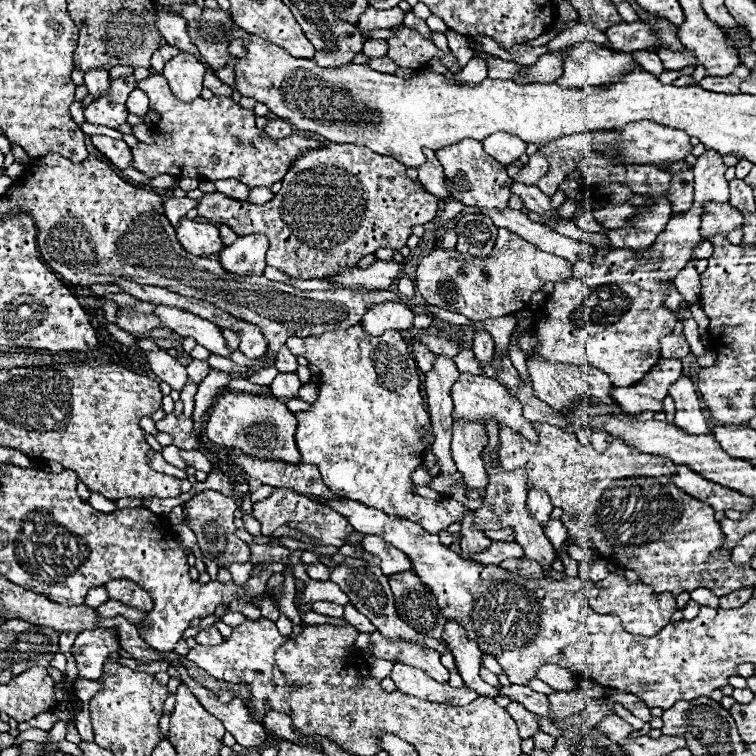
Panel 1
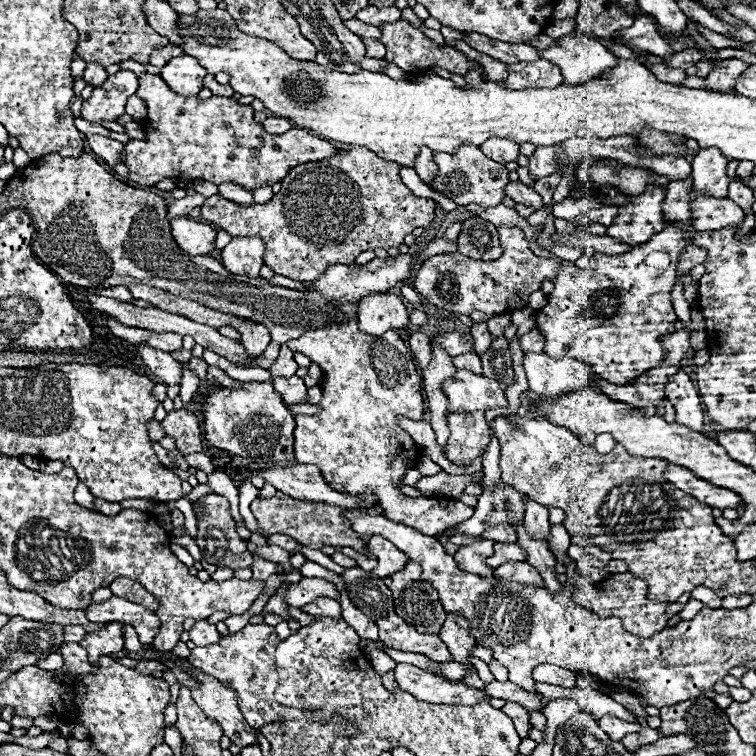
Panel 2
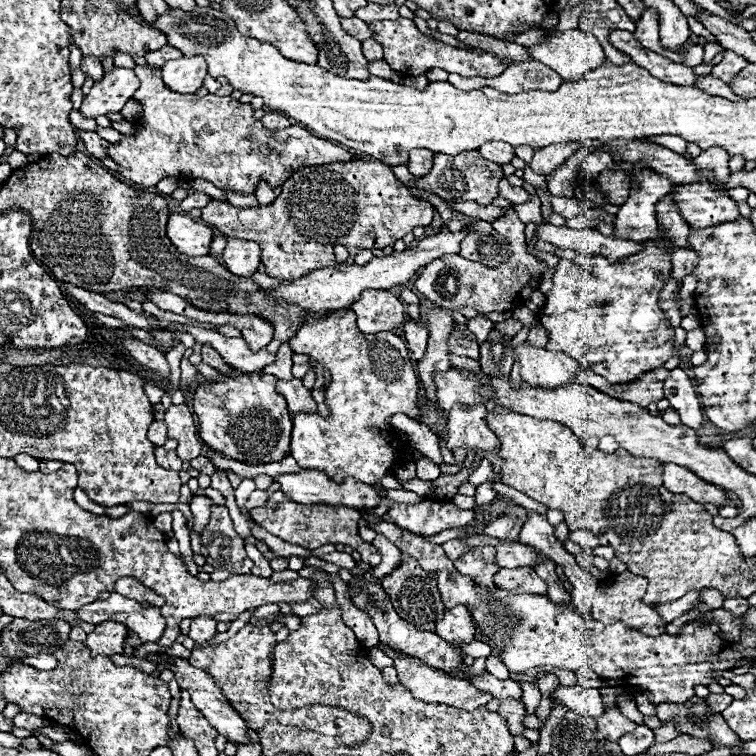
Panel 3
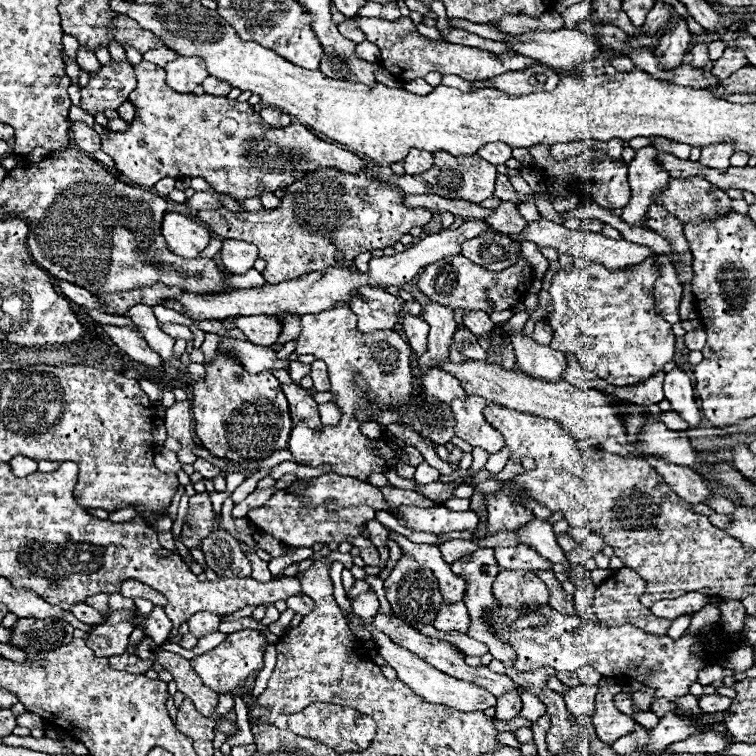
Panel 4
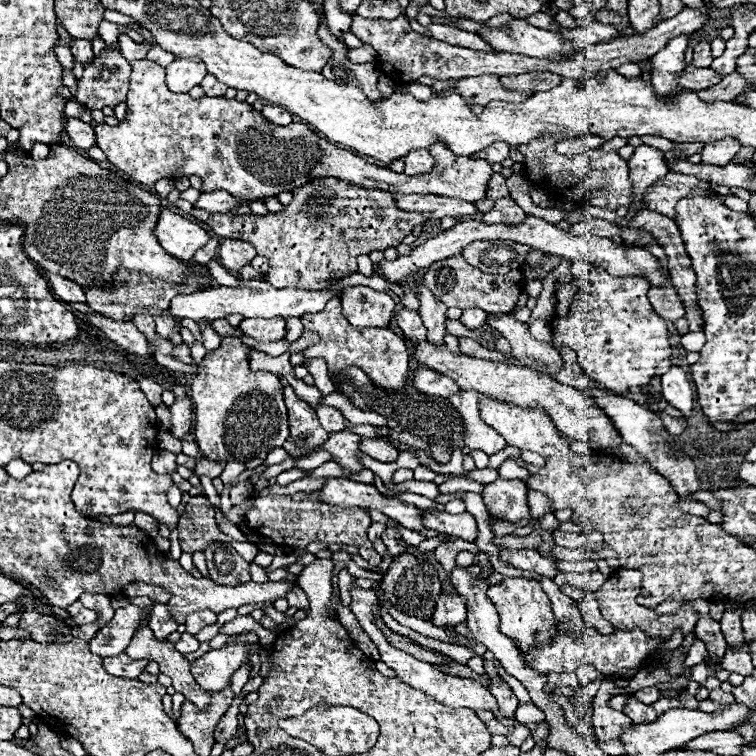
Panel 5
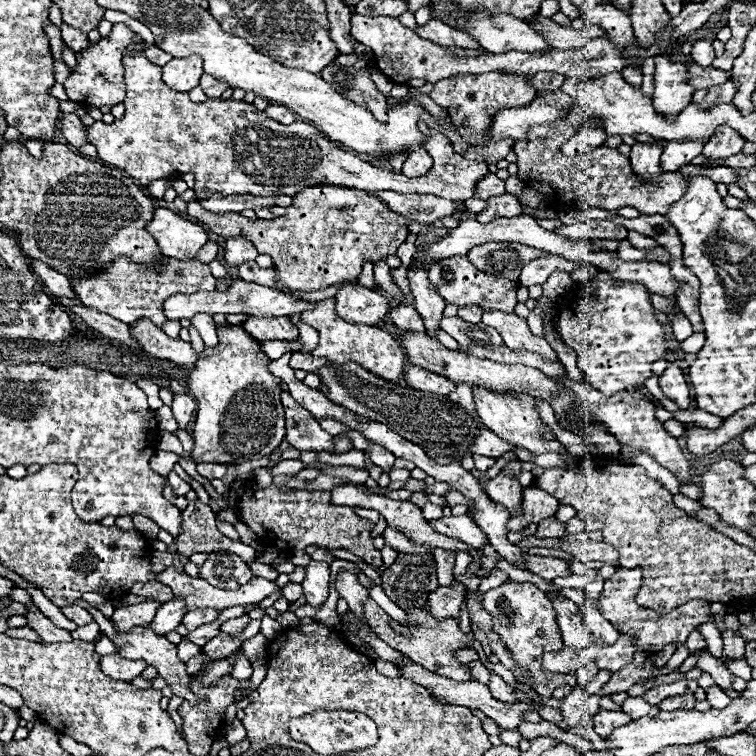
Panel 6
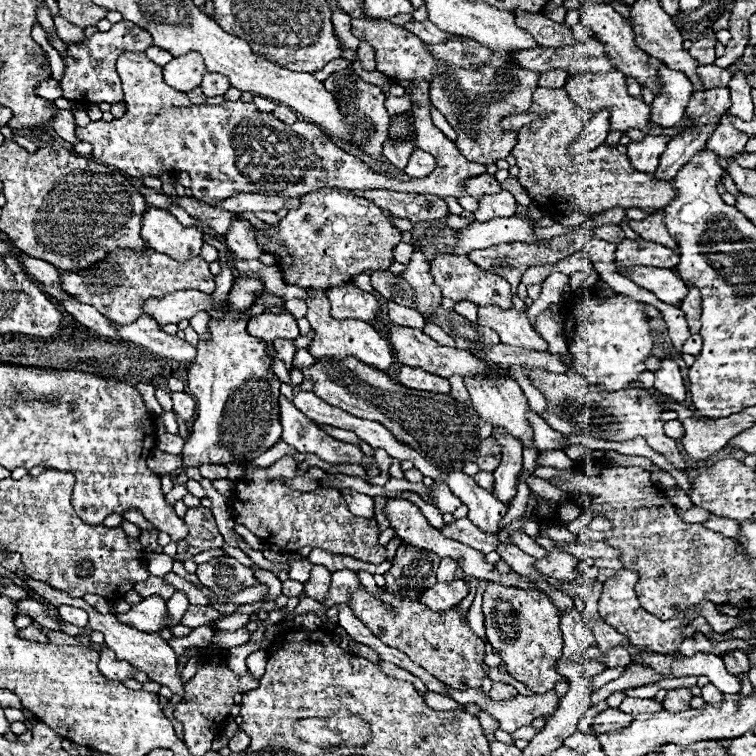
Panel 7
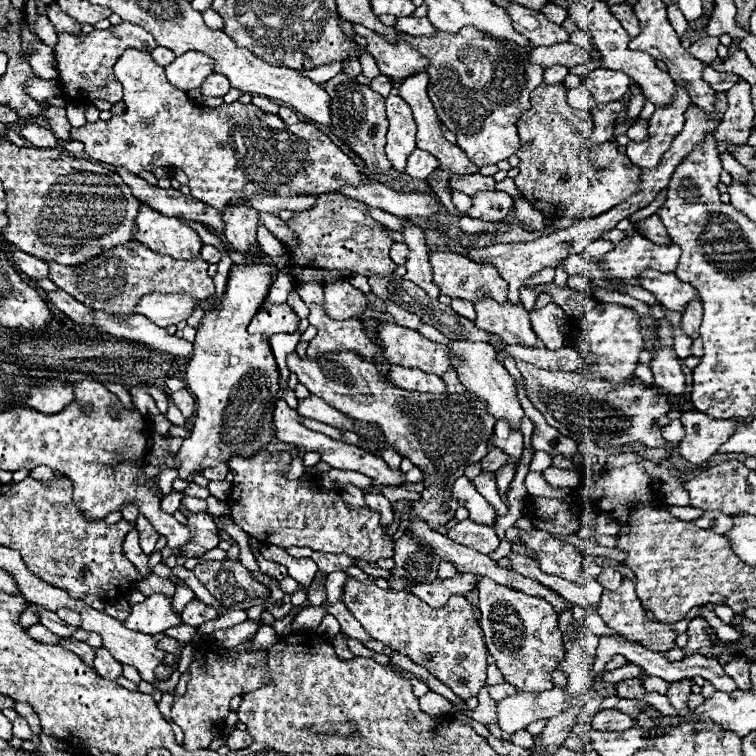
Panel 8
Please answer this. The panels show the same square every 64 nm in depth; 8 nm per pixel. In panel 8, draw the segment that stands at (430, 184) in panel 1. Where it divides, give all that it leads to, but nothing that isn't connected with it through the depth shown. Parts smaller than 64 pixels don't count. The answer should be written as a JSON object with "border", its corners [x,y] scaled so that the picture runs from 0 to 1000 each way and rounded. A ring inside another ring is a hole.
{"border":[[[553,196],[542,204],[537,214],[537,230],[553,238],[563,238],[577,222],[579,222],[579,212],[571,204],[553,198]]]}

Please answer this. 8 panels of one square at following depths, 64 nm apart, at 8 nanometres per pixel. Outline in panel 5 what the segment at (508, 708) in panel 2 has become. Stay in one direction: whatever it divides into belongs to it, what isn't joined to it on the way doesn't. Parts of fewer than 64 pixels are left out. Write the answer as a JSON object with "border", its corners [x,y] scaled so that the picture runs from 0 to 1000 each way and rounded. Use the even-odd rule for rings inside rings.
{"border":[[[651,902],[651,905],[648,905],[648,915],[653,918],[653,923],[656,923],[656,929],[659,929],[659,942],[661,942],[667,950],[677,950],[680,942],[683,942],[683,937],[685,937],[685,931],[688,931],[685,923],[683,923],[683,918],[677,915],[677,910],[669,907],[669,905]]]}

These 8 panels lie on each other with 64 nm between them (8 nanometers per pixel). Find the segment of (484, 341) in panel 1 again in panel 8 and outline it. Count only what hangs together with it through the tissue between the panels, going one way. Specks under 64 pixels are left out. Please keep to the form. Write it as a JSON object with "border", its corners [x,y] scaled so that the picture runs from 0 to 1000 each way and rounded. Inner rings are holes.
{"border":[[[598,397],[598,407],[608,418],[614,418],[619,423],[630,423],[630,410],[627,410],[627,402],[624,399],[619,399],[619,397]]]}

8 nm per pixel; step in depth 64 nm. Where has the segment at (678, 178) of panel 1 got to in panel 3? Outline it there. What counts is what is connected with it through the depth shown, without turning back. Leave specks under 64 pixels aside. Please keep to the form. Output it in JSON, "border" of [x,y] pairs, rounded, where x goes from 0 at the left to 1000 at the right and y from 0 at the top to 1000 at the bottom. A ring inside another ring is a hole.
{"border":[[[884,257],[876,267],[870,267],[868,272],[870,278],[870,299],[876,310],[886,310],[886,315],[892,315],[897,328],[913,328],[910,325],[910,307],[913,299],[907,296],[905,286],[899,283],[897,272],[889,265],[889,257]]]}

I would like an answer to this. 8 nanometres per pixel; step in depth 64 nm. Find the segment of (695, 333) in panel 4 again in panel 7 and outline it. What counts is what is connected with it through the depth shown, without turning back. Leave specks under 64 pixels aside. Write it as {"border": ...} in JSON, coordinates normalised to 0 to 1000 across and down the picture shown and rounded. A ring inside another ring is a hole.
{"border":[[[915,442],[915,444],[905,452],[905,458],[902,458],[902,466],[905,466],[905,468],[915,468],[915,471],[923,471],[926,463],[929,463],[929,444],[926,444],[926,442]]]}

